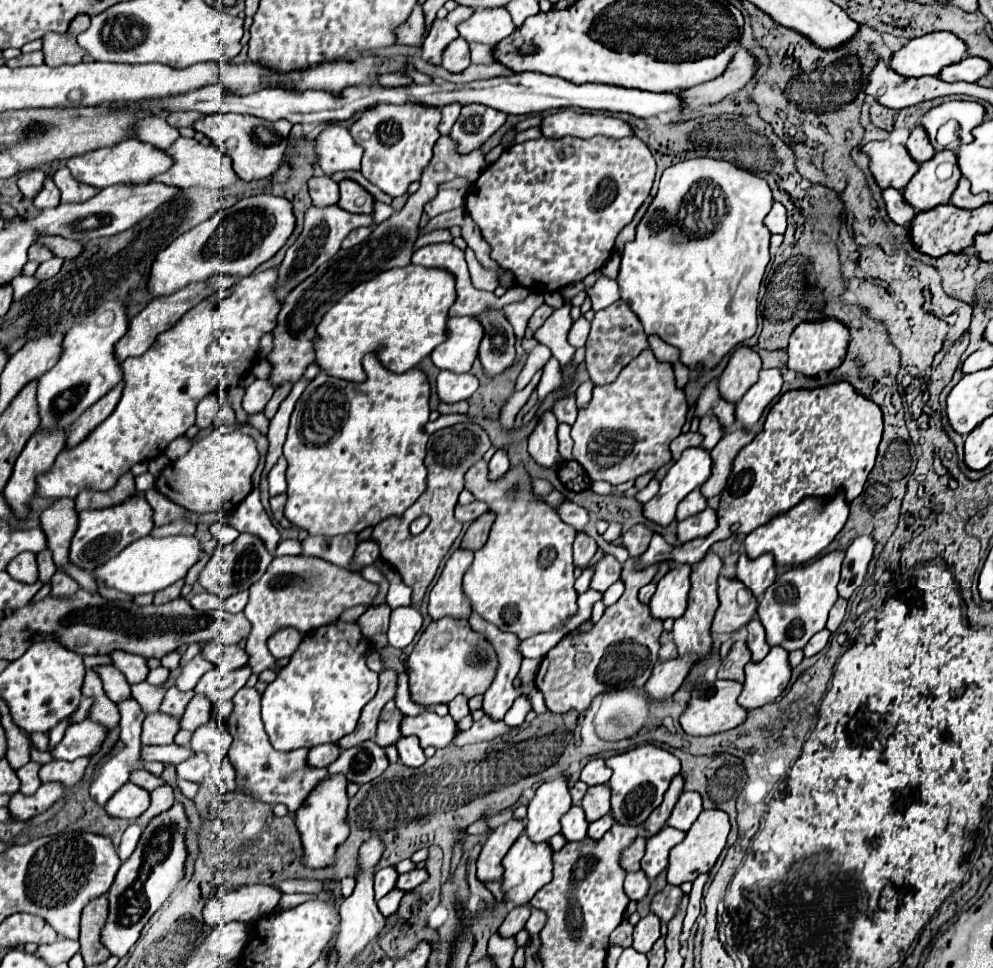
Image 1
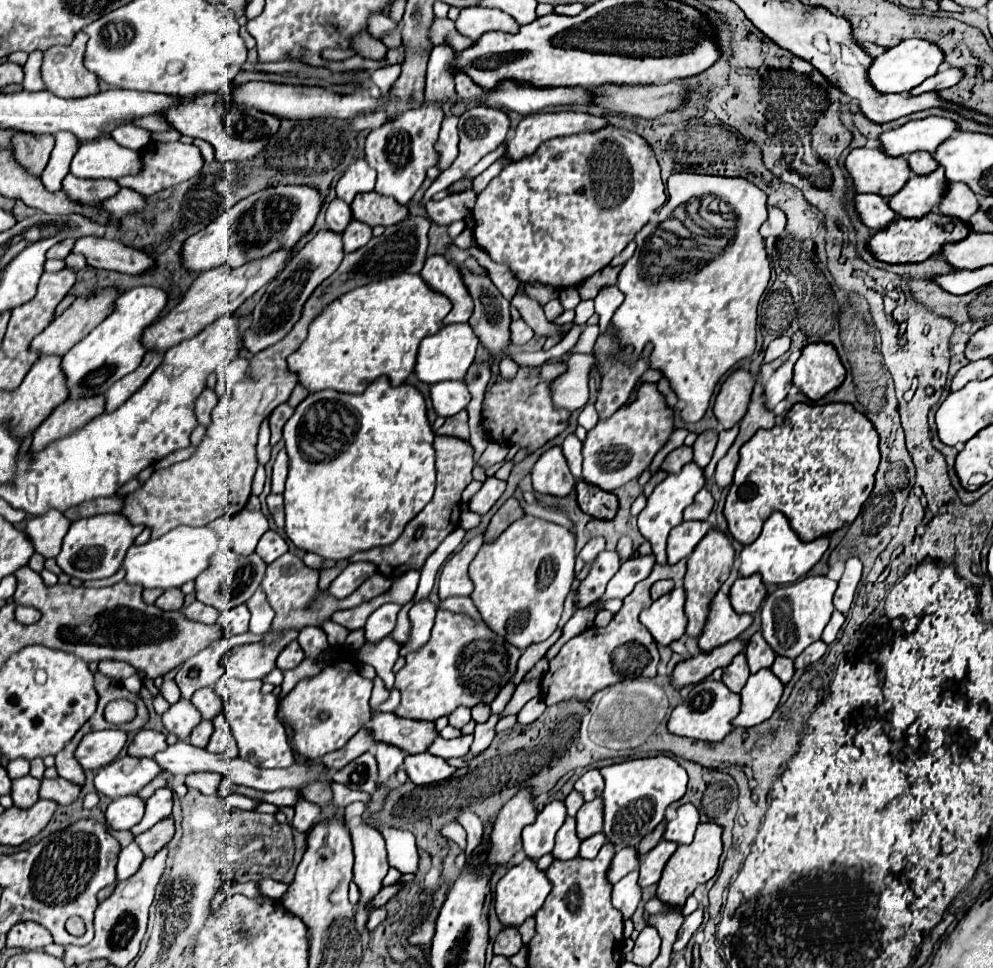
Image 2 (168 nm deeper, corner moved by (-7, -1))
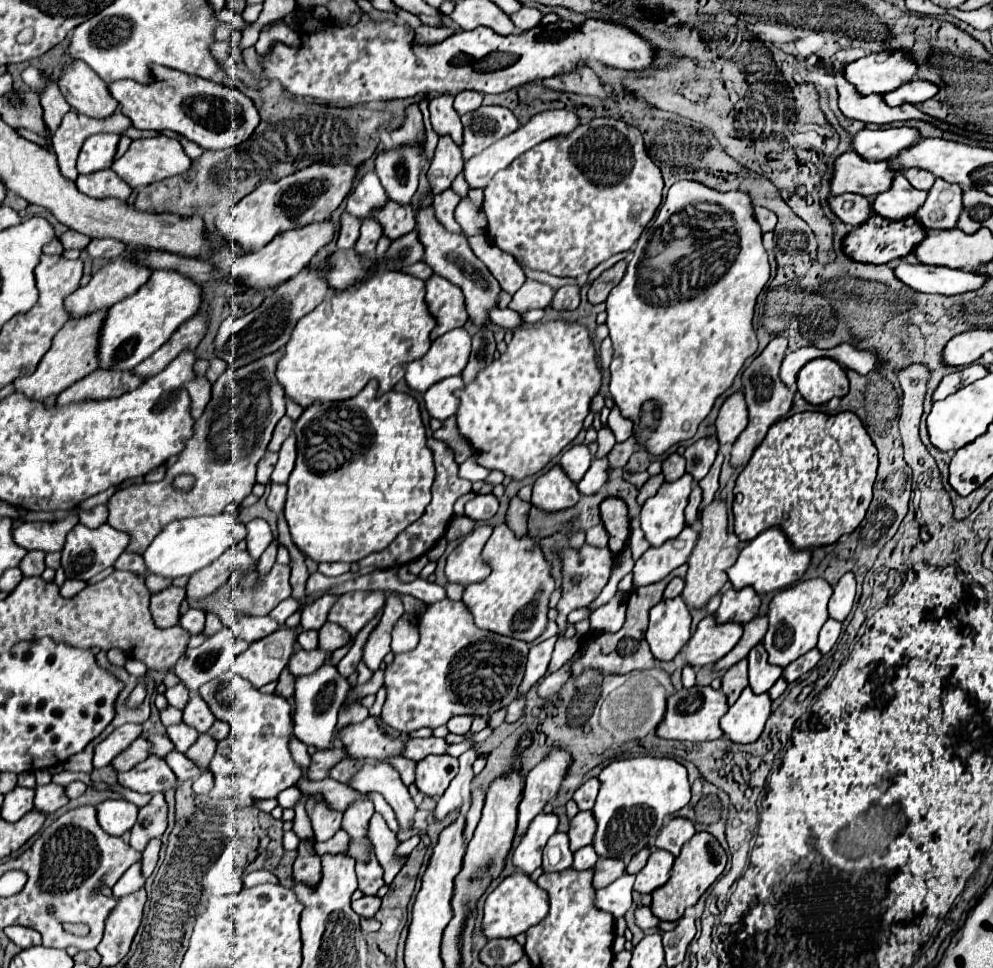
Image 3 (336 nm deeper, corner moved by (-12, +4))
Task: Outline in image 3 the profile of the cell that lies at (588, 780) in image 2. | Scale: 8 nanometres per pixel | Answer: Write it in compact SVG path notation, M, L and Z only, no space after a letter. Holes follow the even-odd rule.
M592 778L588 782L584 782L576 792L574 792L574 802L578 804L580 810L592 810L594 802L598 796L598 778Z

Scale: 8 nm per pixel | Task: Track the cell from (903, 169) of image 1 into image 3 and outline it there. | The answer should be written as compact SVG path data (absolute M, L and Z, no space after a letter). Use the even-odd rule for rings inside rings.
M848 150L834 160L830 192L834 196L854 192L866 198L874 198L890 188L892 178L894 172L890 172L886 162L866 162L864 158L858 158L858 154Z

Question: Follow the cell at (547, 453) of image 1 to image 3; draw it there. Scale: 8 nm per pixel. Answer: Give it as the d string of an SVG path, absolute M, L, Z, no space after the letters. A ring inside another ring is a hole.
M554 466L550 472L540 476L534 484L532 506L536 506L542 512L554 514L560 510L568 510L576 506L578 500L580 494L576 484L570 482L570 478L566 478L566 474L558 470L558 466Z

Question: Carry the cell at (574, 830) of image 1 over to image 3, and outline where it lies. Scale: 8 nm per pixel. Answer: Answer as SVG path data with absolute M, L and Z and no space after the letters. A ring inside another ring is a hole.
M554 834L544 846L544 872L562 872L572 866L572 852L568 848L566 834Z

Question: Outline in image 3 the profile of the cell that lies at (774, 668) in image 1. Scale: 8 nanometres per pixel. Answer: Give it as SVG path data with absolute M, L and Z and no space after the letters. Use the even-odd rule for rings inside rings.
M746 688L734 706L720 718L720 728L734 744L752 744L764 730L764 724L770 716L770 698L768 694L754 694Z

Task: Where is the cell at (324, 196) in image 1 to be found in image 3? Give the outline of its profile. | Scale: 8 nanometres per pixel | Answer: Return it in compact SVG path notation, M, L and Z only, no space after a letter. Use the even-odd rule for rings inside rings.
M342 214L342 218L340 218L340 234L338 234L336 246L340 250L352 248L356 244L356 240L358 240L358 234L360 234L358 218L350 218L350 214Z

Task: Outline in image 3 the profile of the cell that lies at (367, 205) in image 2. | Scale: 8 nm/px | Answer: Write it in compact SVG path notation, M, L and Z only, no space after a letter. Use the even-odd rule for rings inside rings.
M388 202L382 210L378 210L378 214L374 214L374 218L382 224L384 234L390 240L402 238L404 234L412 232L414 226L416 226L412 206L402 206L402 216L394 216L396 210L398 210L398 204L396 202Z

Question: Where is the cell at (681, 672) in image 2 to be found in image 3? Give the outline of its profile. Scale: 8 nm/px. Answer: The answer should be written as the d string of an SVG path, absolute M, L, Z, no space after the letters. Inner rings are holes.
M756 616L750 624L744 626L744 636L740 638L740 642L734 646L734 650L730 650L730 654L726 654L726 658L722 658L722 662L716 662L714 668L716 670L728 670L730 666L734 666L736 662L740 662L742 658L748 656L748 652L762 642L764 634L768 630L768 618L766 616Z

